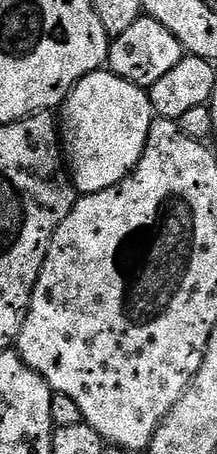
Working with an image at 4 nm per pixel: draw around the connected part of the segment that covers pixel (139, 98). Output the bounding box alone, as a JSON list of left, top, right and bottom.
[58,68,153,196]

